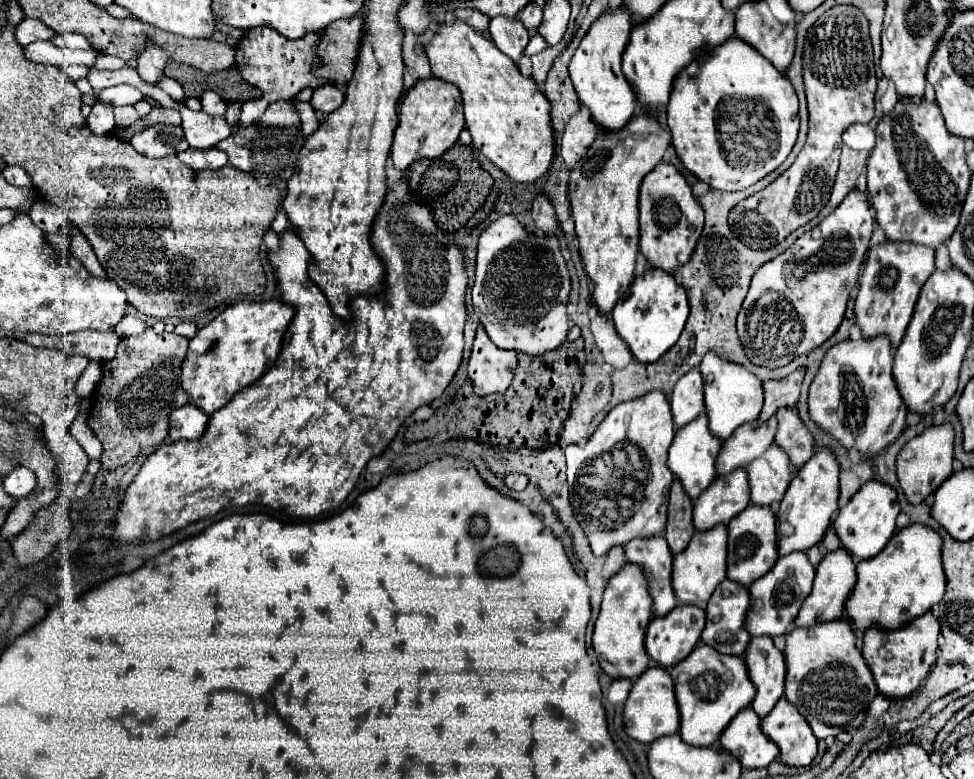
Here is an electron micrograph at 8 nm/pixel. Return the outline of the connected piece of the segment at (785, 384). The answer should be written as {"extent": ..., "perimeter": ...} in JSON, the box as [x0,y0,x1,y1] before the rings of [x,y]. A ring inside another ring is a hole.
{"extent":[757,370,805,424],"perimeter":[[[797,370],[797,372],[781,378],[781,380],[767,380],[767,382],[763,382],[765,404],[763,404],[763,410],[761,410],[759,418],[757,418],[757,424],[761,424],[767,418],[771,418],[779,408],[797,404],[803,376],[805,376],[805,372]]]}

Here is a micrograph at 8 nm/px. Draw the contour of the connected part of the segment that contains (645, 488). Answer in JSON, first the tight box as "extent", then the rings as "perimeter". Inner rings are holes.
{"extent":[567,390,673,556],"perimeter":[[[657,390],[617,404],[605,420],[599,424],[595,434],[587,440],[585,446],[567,446],[567,482],[571,494],[571,506],[579,524],[583,526],[589,544],[595,556],[603,556],[607,550],[619,544],[627,544],[633,538],[647,538],[653,534],[663,534],[667,522],[667,504],[669,488],[673,482],[673,472],[667,466],[667,450],[673,440],[673,414],[669,414],[669,400]],[[631,478],[631,490],[619,490],[619,484]]]}

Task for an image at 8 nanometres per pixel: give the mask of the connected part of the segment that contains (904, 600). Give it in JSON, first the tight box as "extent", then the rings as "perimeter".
{"extent":[845,524,945,632],"perimeter":[[[911,524],[893,534],[889,540],[889,546],[877,554],[877,558],[871,558],[869,562],[857,564],[857,584],[845,602],[847,616],[851,622],[855,622],[855,630],[863,632],[867,626],[879,624],[881,628],[899,628],[905,622],[925,614],[931,610],[931,606],[939,604],[945,594],[945,570],[941,566],[941,536],[925,526],[925,524]]]}

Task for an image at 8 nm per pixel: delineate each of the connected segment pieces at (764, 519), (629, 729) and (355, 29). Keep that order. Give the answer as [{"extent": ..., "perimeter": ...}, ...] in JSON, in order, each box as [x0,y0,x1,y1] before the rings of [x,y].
[{"extent":[727,506,777,586],"perimeter":[[[747,506],[733,522],[729,522],[729,558],[727,558],[727,578],[749,586],[757,578],[765,576],[777,562],[777,524],[771,506]]]},{"extent":[625,666,677,742],"perimeter":[[[663,666],[647,668],[631,688],[631,694],[625,702],[625,732],[639,742],[653,742],[667,734],[677,734],[677,700],[673,690],[673,678]]]},{"extent":[313,16,365,86],"perimeter":[[[353,16],[353,22],[331,22],[321,30],[317,56],[321,66],[313,68],[313,74],[327,78],[335,86],[345,86],[353,78],[355,60],[359,54],[361,38],[365,34],[365,16]]]}]

